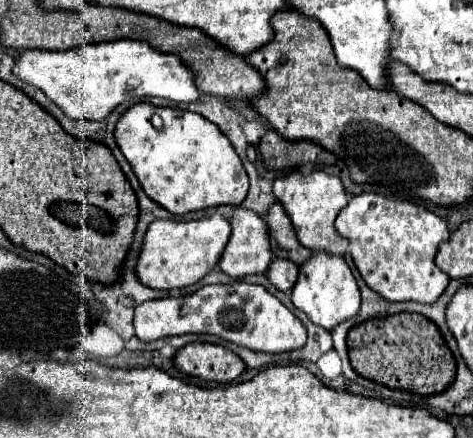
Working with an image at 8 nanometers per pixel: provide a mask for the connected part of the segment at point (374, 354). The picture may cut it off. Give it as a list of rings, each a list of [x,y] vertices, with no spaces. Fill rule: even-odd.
[[[400,313],[354,327],[348,335],[348,353],[352,367],[362,377],[384,383],[390,389],[436,395],[446,391],[456,377],[456,359],[440,329],[418,313]]]

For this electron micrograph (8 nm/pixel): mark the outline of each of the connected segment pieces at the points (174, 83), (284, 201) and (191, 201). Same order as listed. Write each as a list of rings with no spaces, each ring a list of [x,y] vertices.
[[[130,39],[90,43],[68,51],[28,49],[20,55],[12,71],[24,83],[38,87],[72,119],[102,121],[120,103],[134,97],[164,97],[186,103],[200,99],[196,73],[190,71],[176,53],[160,53],[148,43]]]
[[[294,171],[286,177],[274,179],[272,193],[276,201],[284,207],[288,217],[292,219],[292,225],[296,229],[298,241],[312,249],[314,253],[330,253],[330,255],[346,255],[348,253],[348,241],[338,235],[334,229],[334,221],[338,213],[348,205],[348,195],[342,187],[340,177],[326,175],[324,171],[314,171],[310,175],[304,175],[300,171]]]
[[[136,103],[130,107],[122,119],[116,123],[114,131],[120,151],[132,165],[142,189],[160,207],[174,215],[184,215],[190,211],[200,211],[218,205],[240,205],[248,193],[248,175],[238,159],[232,143],[218,131],[214,123],[192,111],[180,111],[172,107],[156,107],[150,103]]]

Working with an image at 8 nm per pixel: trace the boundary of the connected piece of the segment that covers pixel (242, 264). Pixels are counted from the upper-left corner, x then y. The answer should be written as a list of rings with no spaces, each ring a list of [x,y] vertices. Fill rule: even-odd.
[[[238,207],[234,217],[230,219],[230,223],[232,223],[232,235],[230,235],[230,243],[226,245],[226,251],[222,253],[220,269],[234,279],[240,279],[246,275],[256,275],[256,273],[266,273],[274,261],[274,253],[270,247],[270,229],[268,229],[264,217],[260,217],[254,211]]]

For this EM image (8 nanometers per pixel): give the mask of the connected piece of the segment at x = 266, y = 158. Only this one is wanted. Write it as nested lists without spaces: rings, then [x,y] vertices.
[[[268,131],[258,143],[260,157],[268,171],[280,171],[288,167],[298,167],[300,163],[322,163],[334,165],[336,157],[310,141],[288,141],[276,131]]]

